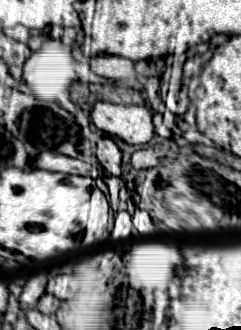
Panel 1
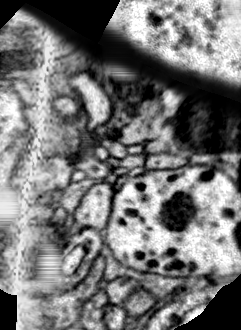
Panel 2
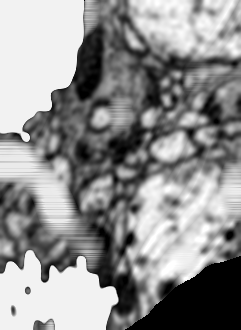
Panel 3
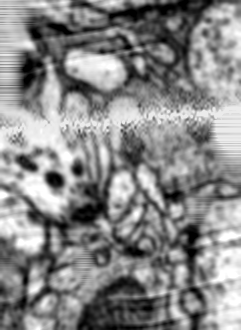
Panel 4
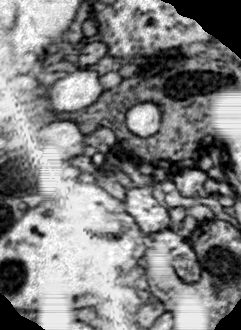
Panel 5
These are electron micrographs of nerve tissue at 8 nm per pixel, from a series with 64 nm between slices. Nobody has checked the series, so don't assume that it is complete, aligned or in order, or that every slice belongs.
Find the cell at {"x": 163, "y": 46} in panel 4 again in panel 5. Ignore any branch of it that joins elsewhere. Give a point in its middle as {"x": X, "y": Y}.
{"x": 93, "y": 53}

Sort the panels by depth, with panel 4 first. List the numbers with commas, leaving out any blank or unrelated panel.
4, 1, 3, 5, 2

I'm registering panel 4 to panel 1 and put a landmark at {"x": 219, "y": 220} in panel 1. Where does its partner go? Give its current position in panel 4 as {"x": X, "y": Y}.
{"x": 203, "y": 154}

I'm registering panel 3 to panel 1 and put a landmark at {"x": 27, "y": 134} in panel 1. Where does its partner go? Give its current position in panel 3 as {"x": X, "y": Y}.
{"x": 106, "y": 278}

